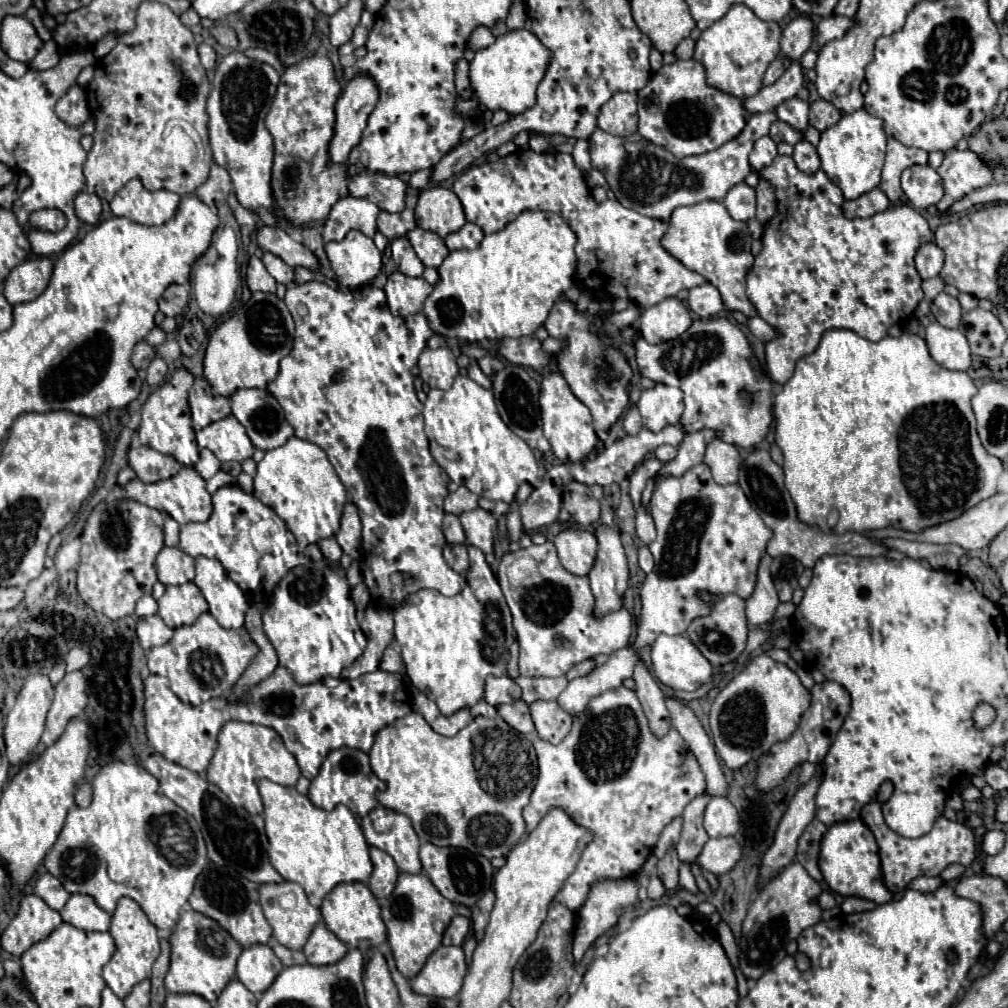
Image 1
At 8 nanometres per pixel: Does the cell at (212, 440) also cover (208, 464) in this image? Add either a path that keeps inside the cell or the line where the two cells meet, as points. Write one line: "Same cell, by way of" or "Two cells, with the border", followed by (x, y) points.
Two cells, with the border (200, 449), (206, 448), (207, 450), (211, 450), (211, 452), (213, 452), (213, 454), (215, 454), (215, 456), (222, 463)

